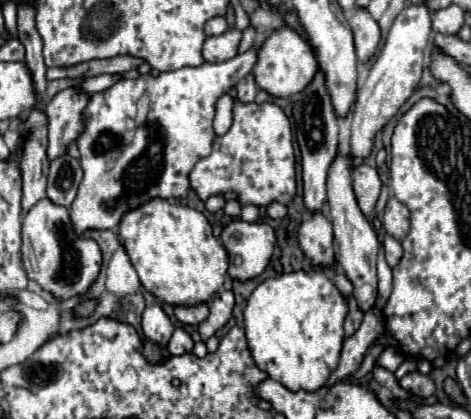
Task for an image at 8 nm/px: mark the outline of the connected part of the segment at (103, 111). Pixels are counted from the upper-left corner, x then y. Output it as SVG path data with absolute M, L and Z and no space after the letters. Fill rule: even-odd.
M251 47L249 51L241 53L241 55L235 55L233 59L229 61L223 61L223 63L203 63L201 67L185 67L185 69L177 69L177 71L169 71L169 73L161 73L159 77L153 77L153 75L141 75L139 79L121 79L117 81L113 87L109 87L107 91L101 91L101 93L95 93L85 109L85 133L77 139L77 147L81 151L81 167L83 167L83 181L79 185L79 193L71 205L71 221L73 221L73 227L77 233L83 233L87 229L113 229L119 225L121 217L125 211L131 211L139 205L143 205L145 201L153 199L153 197L163 197L163 199L183 199L187 197L189 193L189 171L193 169L193 165L201 159L201 157L207 157L211 153L211 143L213 143L213 115L215 115L215 101L225 93L229 91L239 79L243 79L245 75L251 73L253 65L257 63L257 47Z

